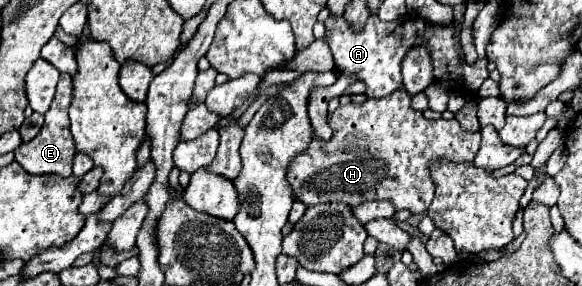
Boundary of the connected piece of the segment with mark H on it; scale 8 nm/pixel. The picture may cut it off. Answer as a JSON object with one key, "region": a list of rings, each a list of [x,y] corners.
{"region":[[[396,90],[384,98],[370,98],[362,106],[346,104],[338,106],[328,114],[328,124],[334,134],[328,142],[320,142],[312,134],[312,142],[304,154],[296,156],[288,164],[288,184],[292,186],[294,200],[306,206],[316,206],[322,202],[342,202],[352,210],[362,202],[370,200],[390,200],[396,210],[410,210],[412,214],[422,214],[428,210],[434,198],[434,184],[430,180],[426,164],[434,158],[444,158],[452,162],[472,162],[480,148],[480,132],[468,132],[458,120],[426,120],[422,112],[410,108],[410,96],[406,90]]]}

